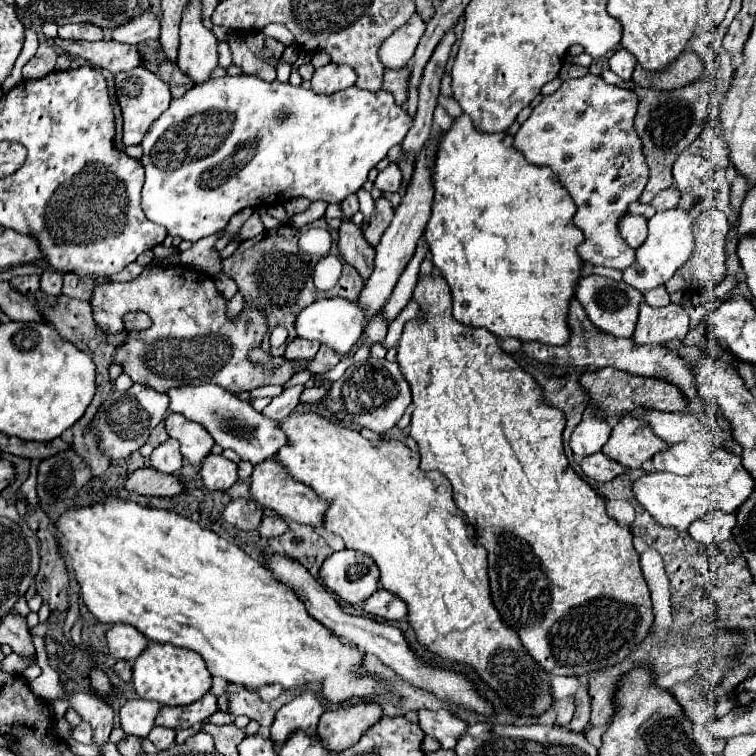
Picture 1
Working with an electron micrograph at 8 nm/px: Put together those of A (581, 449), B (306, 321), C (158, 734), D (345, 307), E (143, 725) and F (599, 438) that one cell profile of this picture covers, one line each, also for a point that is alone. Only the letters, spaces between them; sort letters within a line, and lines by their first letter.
A F
B D
C
E

